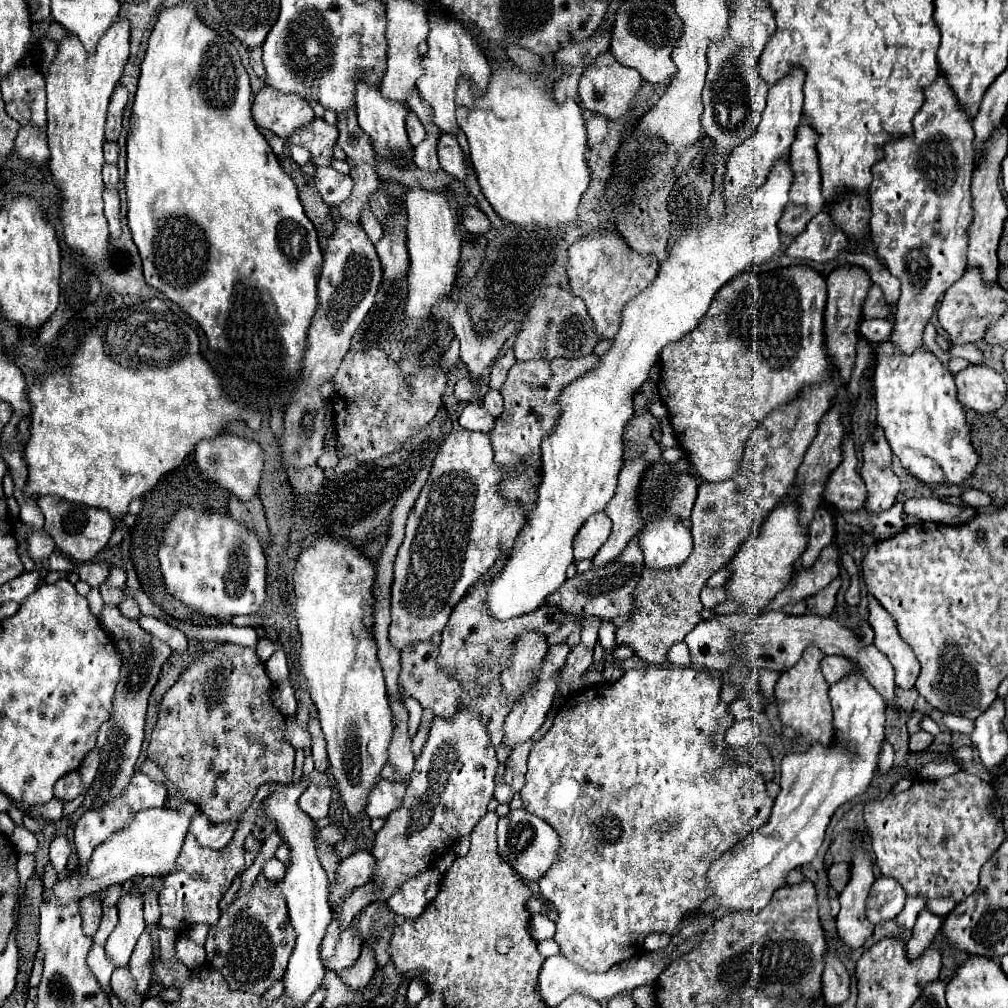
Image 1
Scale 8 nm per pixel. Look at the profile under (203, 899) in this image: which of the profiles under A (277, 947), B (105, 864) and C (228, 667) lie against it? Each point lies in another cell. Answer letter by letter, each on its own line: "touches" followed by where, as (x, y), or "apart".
A: touches (218, 920)
B: touches (177, 858)
C: touches (256, 793)

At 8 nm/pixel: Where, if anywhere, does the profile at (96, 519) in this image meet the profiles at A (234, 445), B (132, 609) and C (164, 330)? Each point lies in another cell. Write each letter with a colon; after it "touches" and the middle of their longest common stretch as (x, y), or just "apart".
A: apart
B: apart
C: touches (79, 503)

